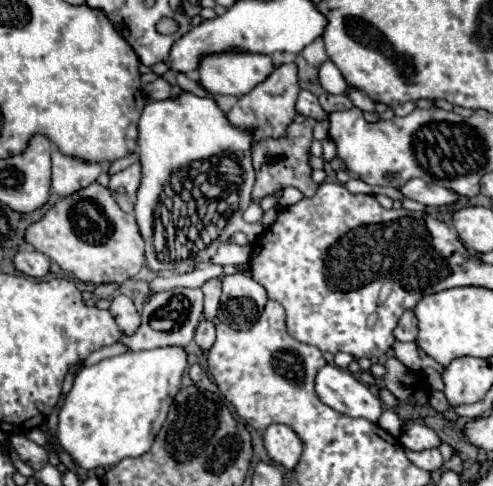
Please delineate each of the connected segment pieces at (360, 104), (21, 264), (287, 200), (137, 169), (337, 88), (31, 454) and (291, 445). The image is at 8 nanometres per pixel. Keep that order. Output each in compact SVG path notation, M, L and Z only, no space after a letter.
M349 88L349 98L351 98L353 106L357 106L361 112L375 112L375 102L365 92Z
M23 250L15 256L15 268L33 278L45 278L49 274L49 258L35 250Z
M285 188L283 194L281 194L281 198L279 198L279 204L287 208L291 204L297 204L301 198L303 198L303 194L297 188Z
M131 164L123 172L117 172L115 176L111 176L109 190L125 194L125 196L131 198L131 196L135 196L137 188L139 188L139 180L141 180L141 166L139 164Z
M327 60L319 70L319 82L329 94L347 94L347 84L341 72L335 68L331 60Z
M11 434L9 436L9 442L13 446L13 450L19 454L19 458L29 464L33 470L41 470L45 464L47 464L47 452L45 448L37 446L35 442L27 440L25 436L21 434Z
M273 424L263 434L263 444L271 462L293 470L299 462L303 444L299 436L285 424Z

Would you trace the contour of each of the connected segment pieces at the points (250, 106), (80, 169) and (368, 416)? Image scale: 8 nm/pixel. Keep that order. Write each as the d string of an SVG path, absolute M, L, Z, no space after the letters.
M289 62L289 64L281 64L277 66L271 76L267 80L263 80L261 84L257 84L249 94L241 96L241 102L237 102L227 118L231 124L239 126L239 128L255 128L255 136L253 140L261 140L261 138L279 138L285 134L285 128L293 122L295 118L295 102L297 102L297 94L299 94L299 82L297 82L297 64Z
M53 150L51 160L53 160L53 192L59 196L71 196L73 192L93 184L103 172L101 164L69 158L59 150Z
M325 364L315 378L317 396L333 410L345 416L359 416L369 422L377 422L383 404L363 382L359 382L349 370Z

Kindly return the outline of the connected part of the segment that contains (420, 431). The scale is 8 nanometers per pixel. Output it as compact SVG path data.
M405 424L405 430L403 434L399 436L399 442L403 444L403 448L407 450L415 450L415 452L421 452L425 448L439 448L441 440L439 436L425 424Z

